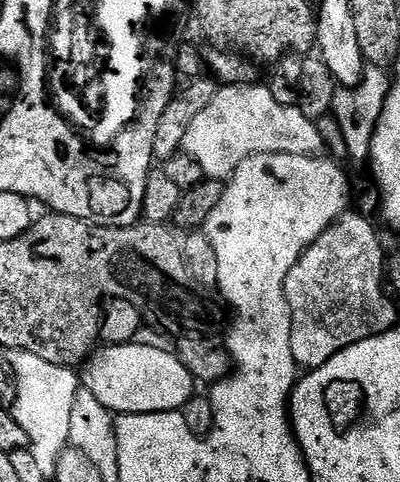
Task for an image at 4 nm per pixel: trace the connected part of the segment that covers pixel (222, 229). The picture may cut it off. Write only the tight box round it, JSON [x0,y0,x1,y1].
[203,152,351,332]

